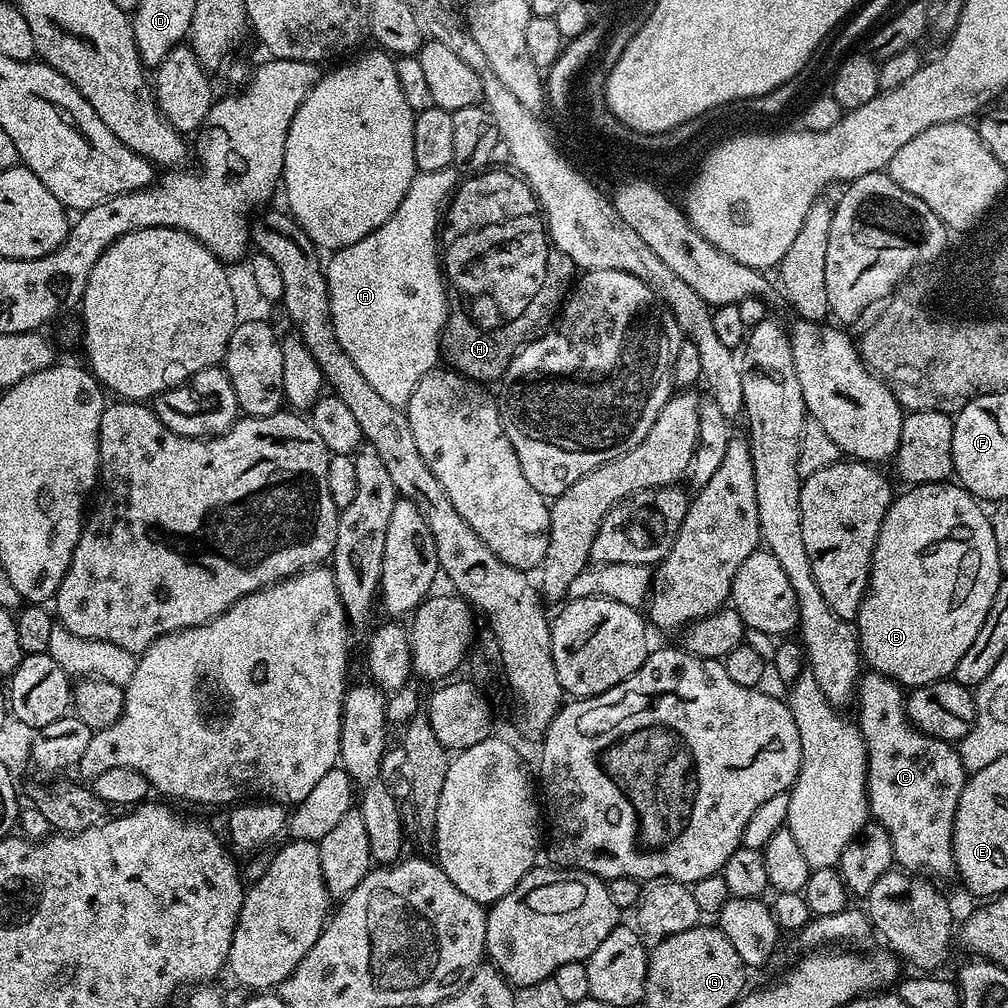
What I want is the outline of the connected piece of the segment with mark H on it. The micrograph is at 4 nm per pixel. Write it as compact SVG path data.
M549 243L544 247L544 264L542 264L542 280L538 288L524 298L524 306L514 316L504 316L500 322L484 324L474 321L470 314L462 314L463 318L449 319L440 333L440 355L443 363L453 372L460 373L467 380L477 381L485 386L499 381L508 368L508 361L530 340L547 332L557 319L566 299L566 289L573 283L574 265L570 258L560 253L556 245Z

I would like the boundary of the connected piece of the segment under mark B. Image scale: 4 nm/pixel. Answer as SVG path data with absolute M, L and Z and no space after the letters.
M941 482L938 484L917 484L909 487L893 499L890 510L882 522L882 530L878 534L878 542L874 546L872 555L872 572L868 575L868 592L854 621L854 627L860 638L860 655L863 663L873 672L881 672L895 680L905 689L921 688L924 684L932 684L935 680L947 680L953 675L959 659L966 654L966 650L974 643L974 638L986 621L986 614L990 613L990 604L994 601L1002 579L1000 563L998 562L998 546L994 542L992 521L987 511L983 512L981 501L977 500L961 488L956 482Z

